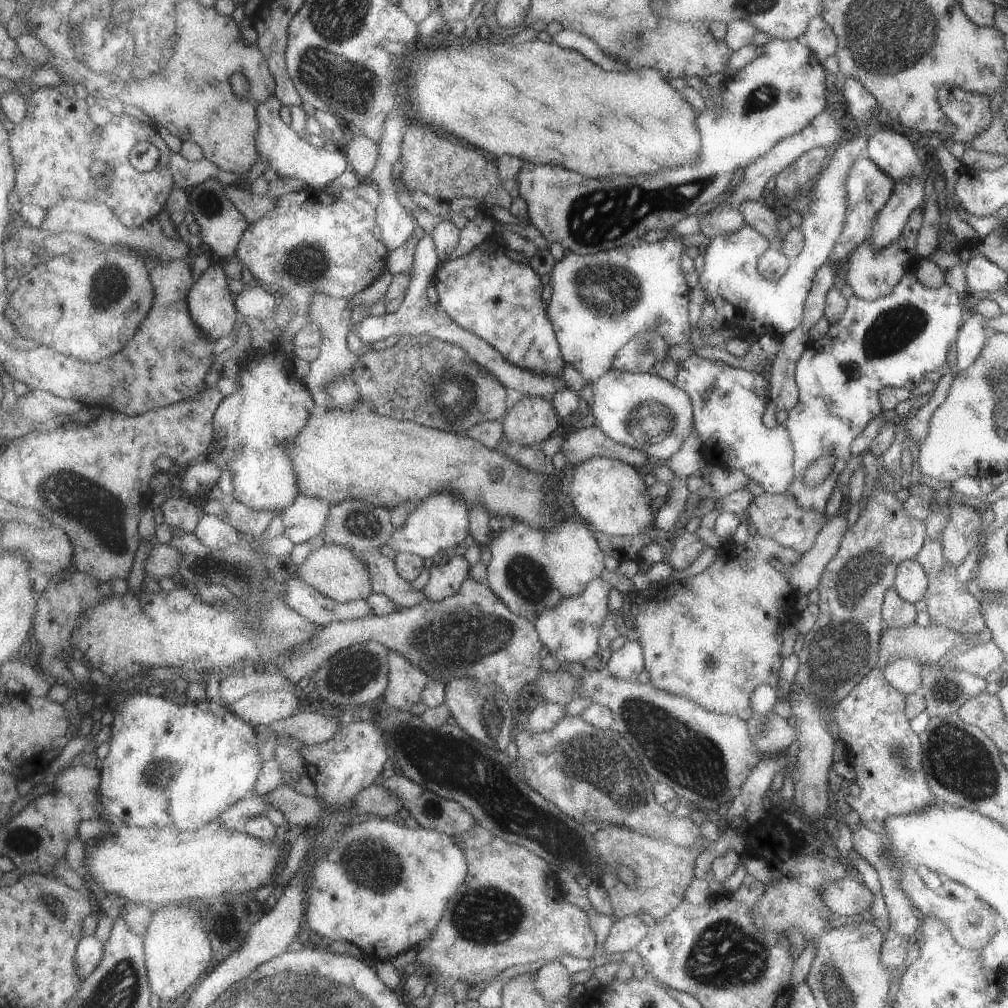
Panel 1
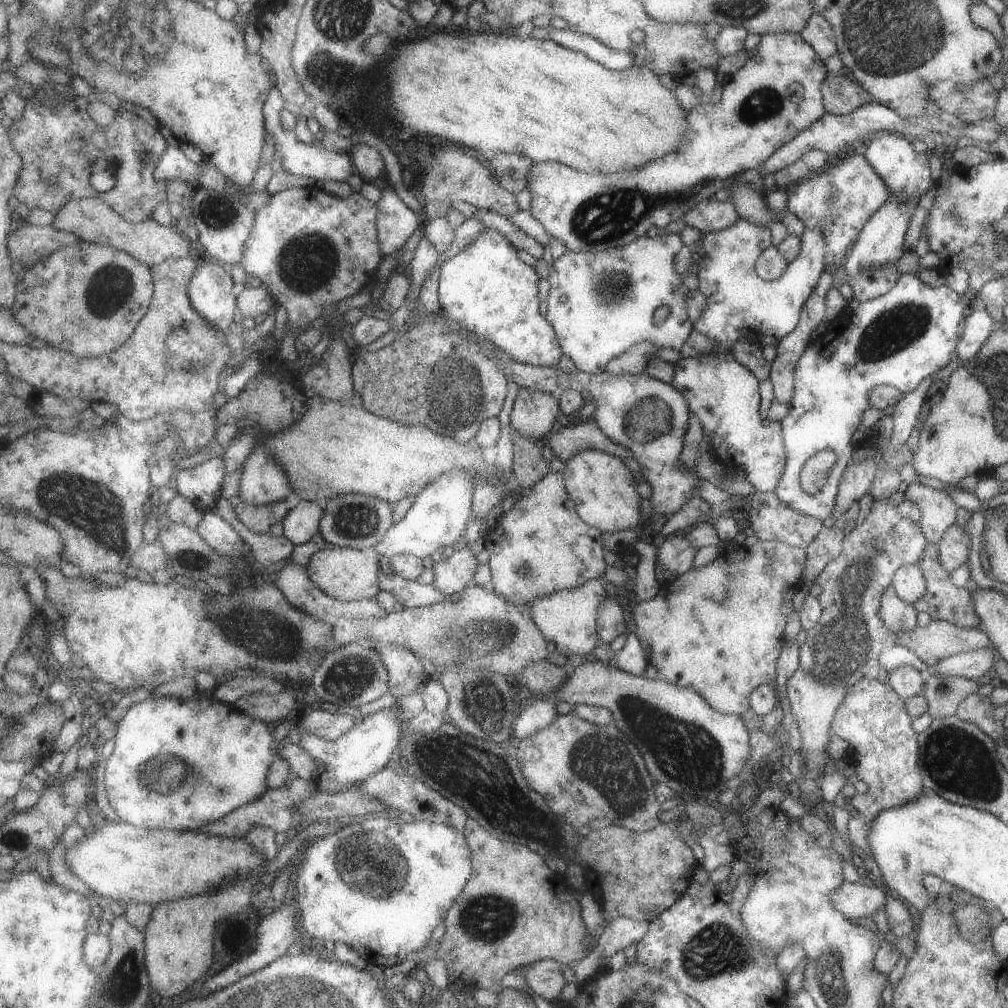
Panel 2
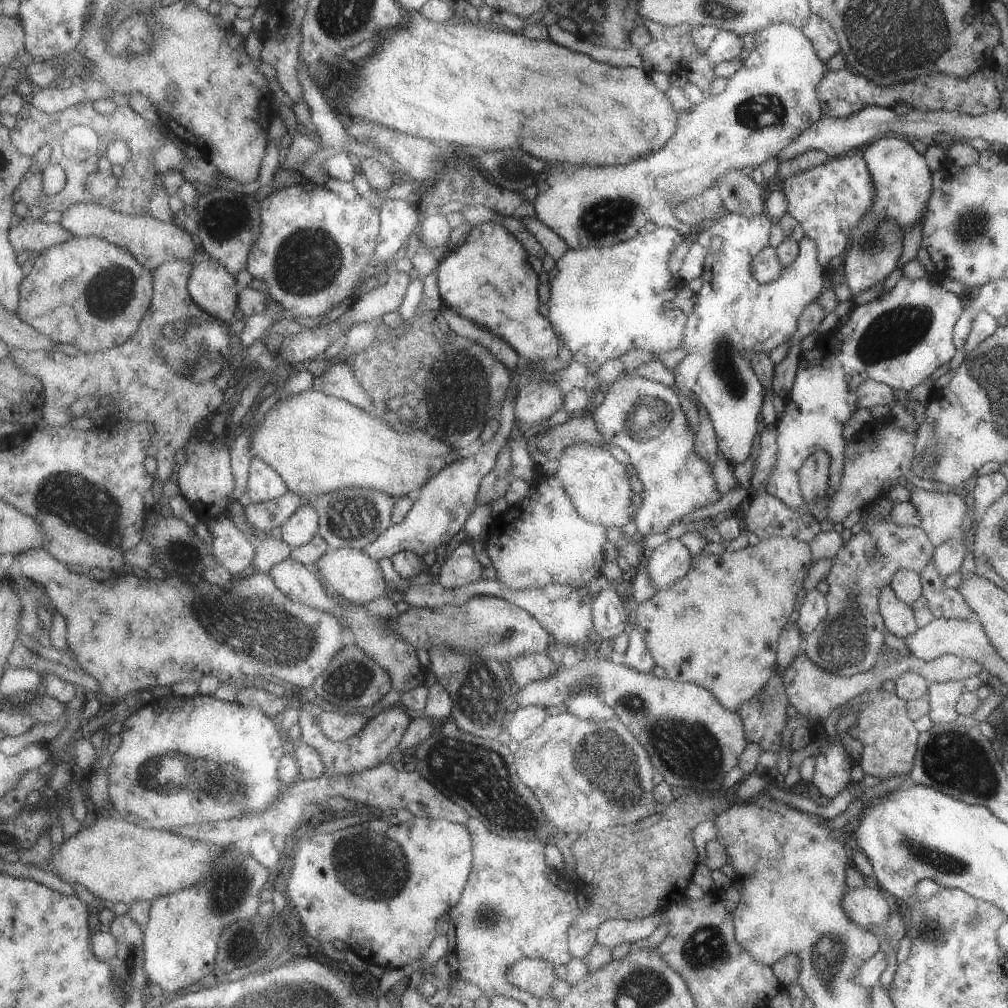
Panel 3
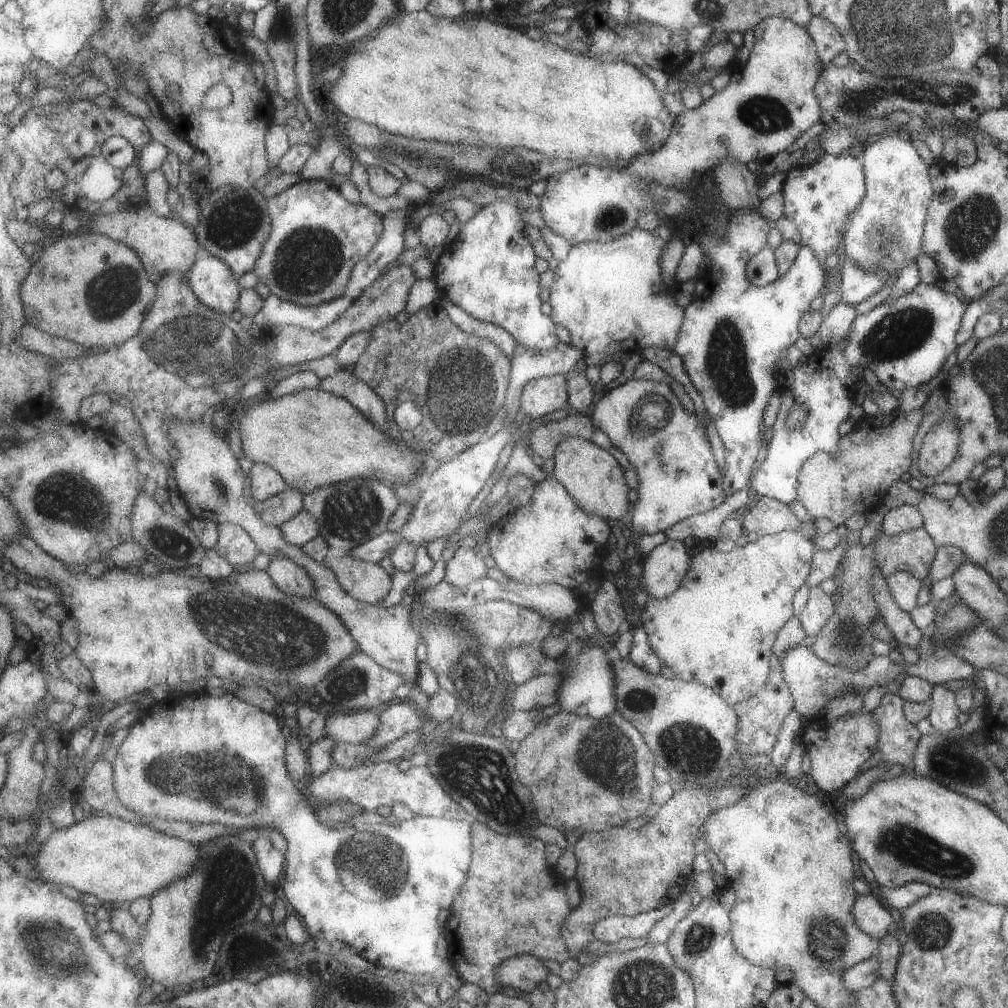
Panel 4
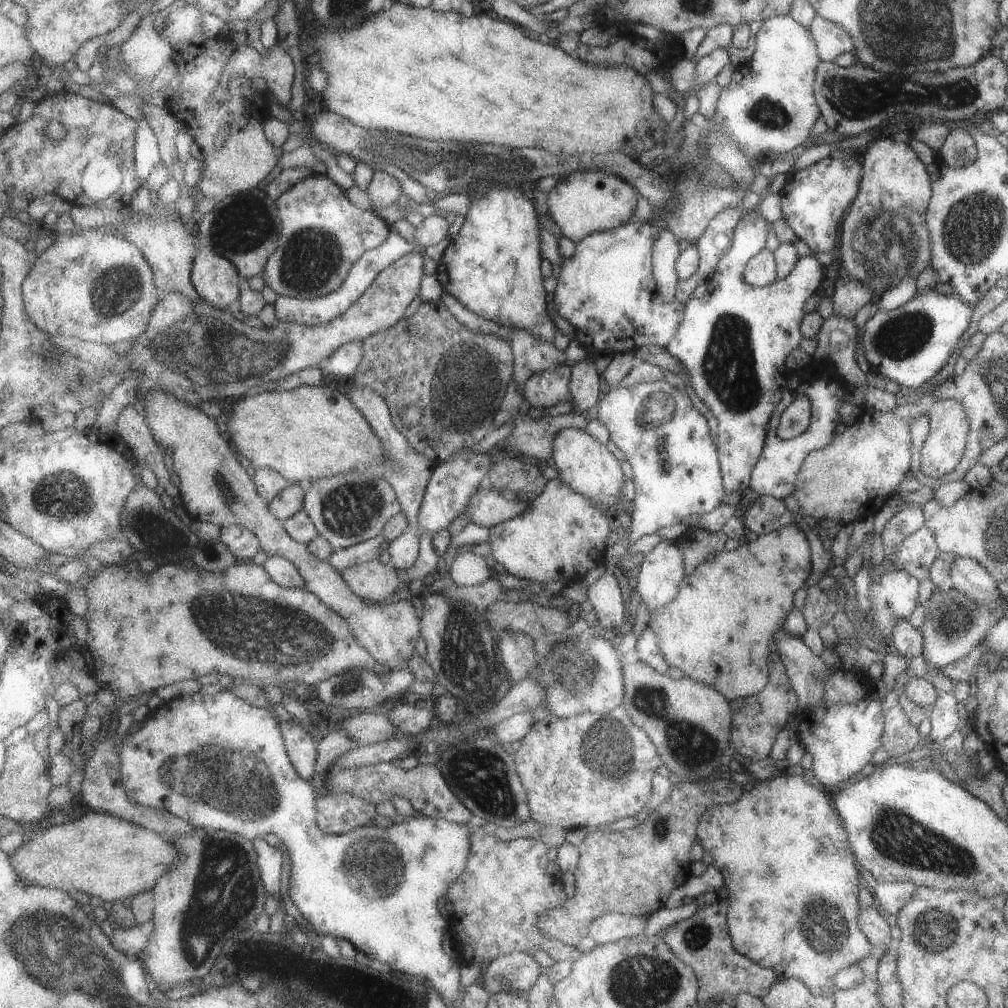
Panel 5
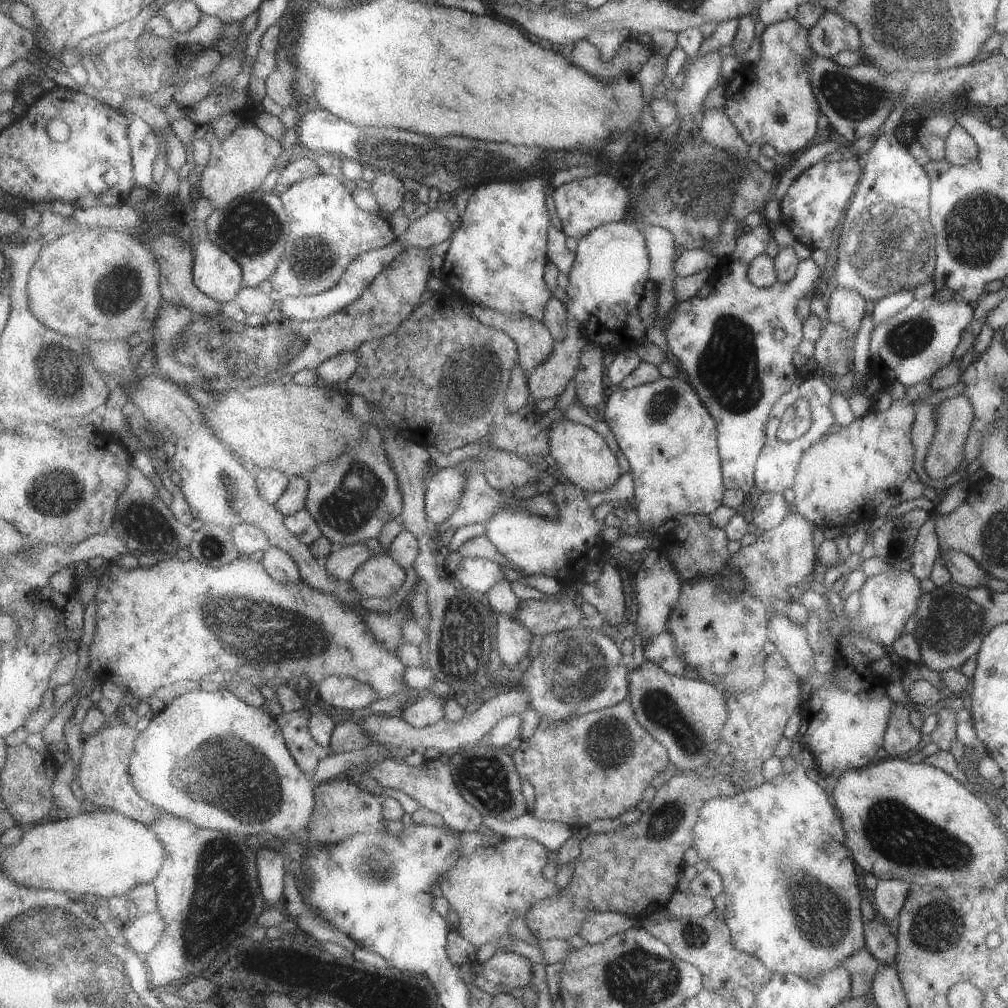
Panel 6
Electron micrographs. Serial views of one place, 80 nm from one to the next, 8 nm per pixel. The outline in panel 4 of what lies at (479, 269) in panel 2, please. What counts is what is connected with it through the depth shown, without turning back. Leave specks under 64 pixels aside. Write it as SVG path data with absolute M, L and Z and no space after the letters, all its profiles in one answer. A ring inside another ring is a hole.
M499 201L482 207L477 216L461 225L455 240L446 246L433 267L441 295L479 320L503 328L530 350L554 349L559 344L557 326L541 306L546 299L535 266L534 246L525 238L524 211L515 203Z

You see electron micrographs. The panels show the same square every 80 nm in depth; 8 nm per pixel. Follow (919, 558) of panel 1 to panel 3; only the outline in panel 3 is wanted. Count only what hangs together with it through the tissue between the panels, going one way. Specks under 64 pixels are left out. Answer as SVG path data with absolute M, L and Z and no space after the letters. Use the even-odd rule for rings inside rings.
M929 559L918 574L921 579L922 593L929 612L940 619L957 619L960 621L977 620L977 615L967 606L957 589L948 588L944 576L941 576Z

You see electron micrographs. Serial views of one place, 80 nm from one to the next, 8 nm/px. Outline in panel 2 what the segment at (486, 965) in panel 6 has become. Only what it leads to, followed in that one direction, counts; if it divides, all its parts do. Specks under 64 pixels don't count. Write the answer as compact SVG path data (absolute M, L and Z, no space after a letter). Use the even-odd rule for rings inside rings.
M545 959L525 967L517 974L525 978L529 991L551 1004L559 1001L563 988L567 986L567 980L563 976L564 965L555 959Z

